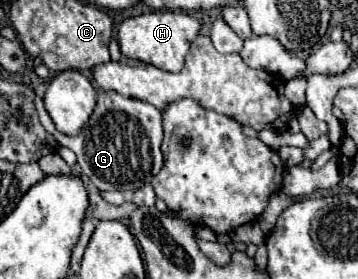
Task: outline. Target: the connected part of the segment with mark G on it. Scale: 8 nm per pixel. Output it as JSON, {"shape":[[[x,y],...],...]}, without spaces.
{"shape":[[[115,91],[103,93],[97,97],[97,107],[89,117],[89,125],[85,125],[79,135],[69,137],[53,127],[51,117],[43,107],[43,97],[35,93],[33,101],[39,111],[41,125],[57,139],[59,145],[69,147],[77,155],[83,175],[87,175],[99,191],[135,191],[151,183],[151,179],[159,173],[163,165],[163,155],[159,149],[163,139],[161,111],[151,103],[121,97]]]}

